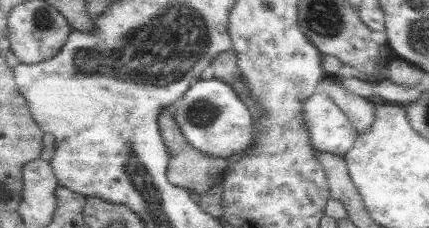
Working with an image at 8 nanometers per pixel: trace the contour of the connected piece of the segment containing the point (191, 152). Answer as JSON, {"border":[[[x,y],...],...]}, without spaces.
{"border":[[[163,107],[159,113],[159,131],[163,137],[163,142],[169,151],[169,162],[167,167],[167,178],[169,182],[182,189],[191,189],[197,194],[205,195],[214,184],[221,182],[228,167],[226,158],[212,157],[211,155],[202,153],[197,150],[187,139],[181,134],[177,122],[173,120],[172,107]]]}

